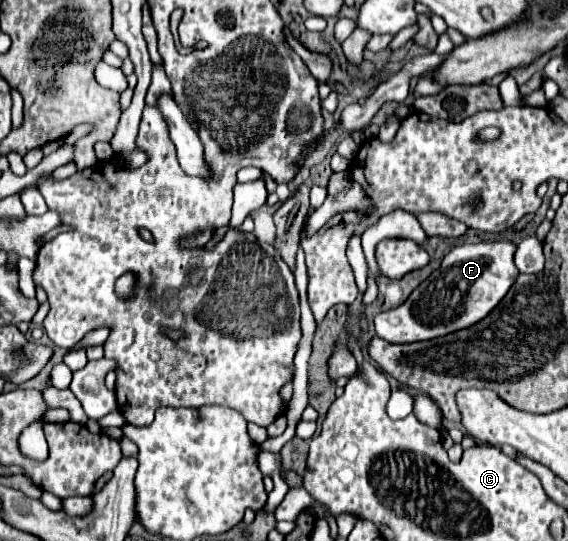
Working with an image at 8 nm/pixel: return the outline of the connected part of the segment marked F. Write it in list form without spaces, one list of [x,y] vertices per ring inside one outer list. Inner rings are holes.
[[[479,242],[479,244],[463,244],[463,246],[453,248],[443,258],[441,266],[425,282],[421,282],[401,306],[375,316],[377,336],[387,342],[395,342],[395,344],[423,342],[423,340],[447,336],[451,332],[469,328],[475,322],[481,322],[501,302],[501,298],[509,292],[509,288],[513,286],[513,282],[519,274],[519,270],[513,264],[515,248],[517,246],[513,242]]]

